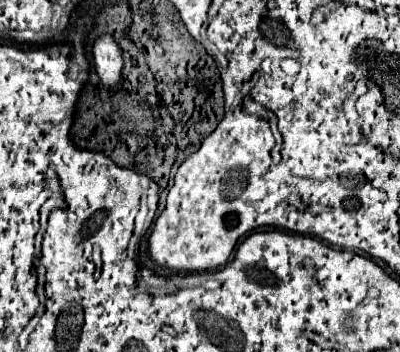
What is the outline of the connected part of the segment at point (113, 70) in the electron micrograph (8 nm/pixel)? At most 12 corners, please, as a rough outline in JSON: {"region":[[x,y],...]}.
{"region":[[111,37],[93,43],[95,71],[103,85],[121,79],[123,57]]}

